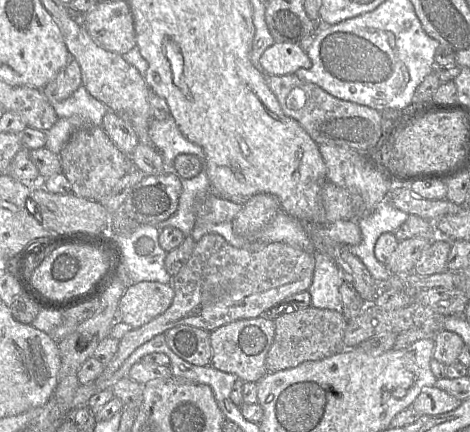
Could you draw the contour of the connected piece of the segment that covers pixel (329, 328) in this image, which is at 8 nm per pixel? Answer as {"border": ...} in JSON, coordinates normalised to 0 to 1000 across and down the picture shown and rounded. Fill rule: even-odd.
{"border":[[[666,708],[604,725],[583,738],[585,775],[566,822],[570,863],[626,852],[651,836],[674,836],[728,813],[740,741],[726,722]]]}

